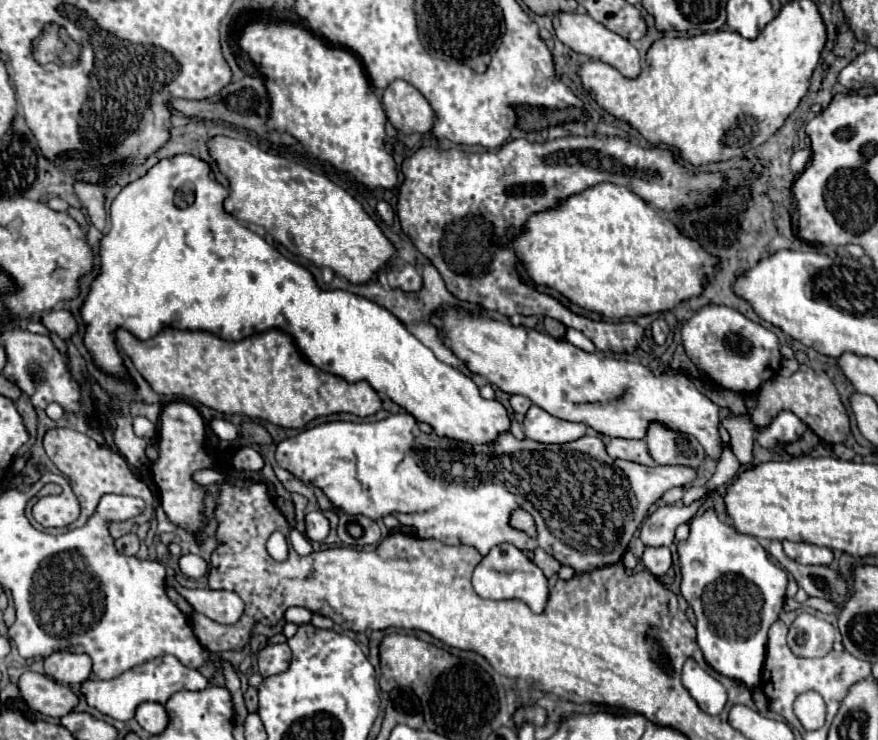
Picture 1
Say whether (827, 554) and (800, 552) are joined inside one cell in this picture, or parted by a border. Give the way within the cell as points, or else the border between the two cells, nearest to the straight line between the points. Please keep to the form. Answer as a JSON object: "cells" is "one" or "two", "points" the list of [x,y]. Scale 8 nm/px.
{"cells":"one","points":[[816,559]]}

